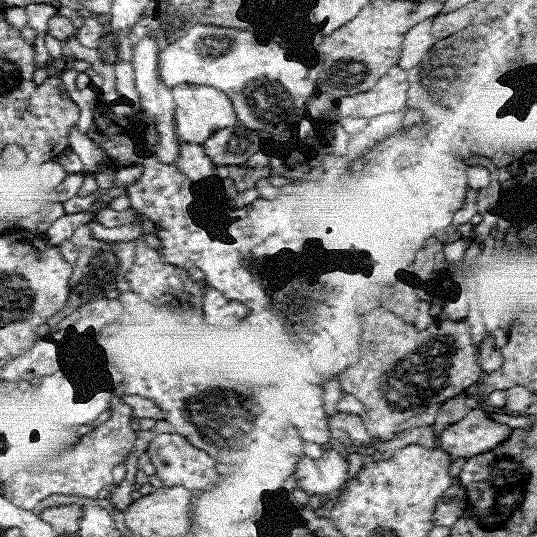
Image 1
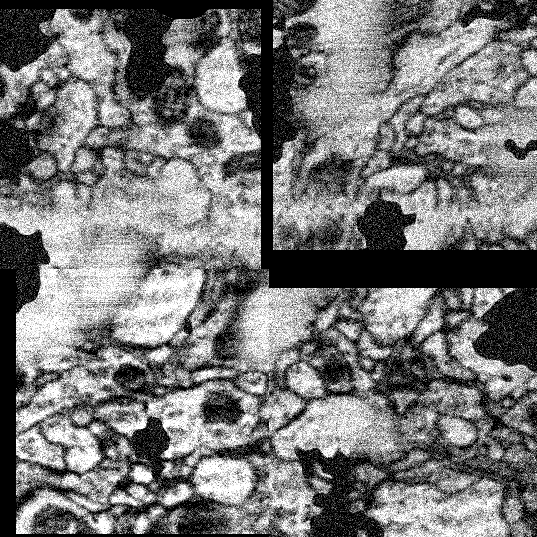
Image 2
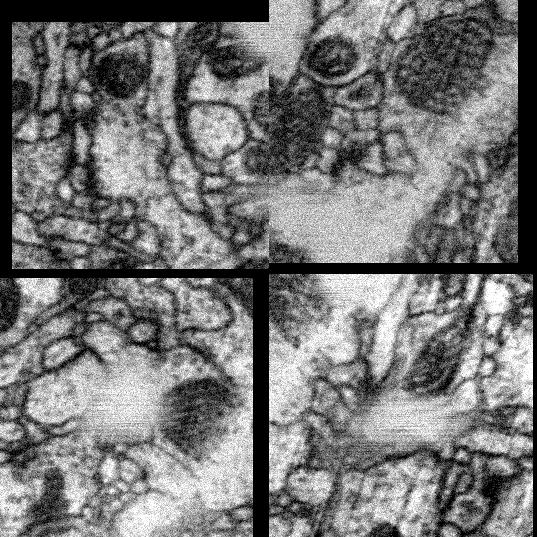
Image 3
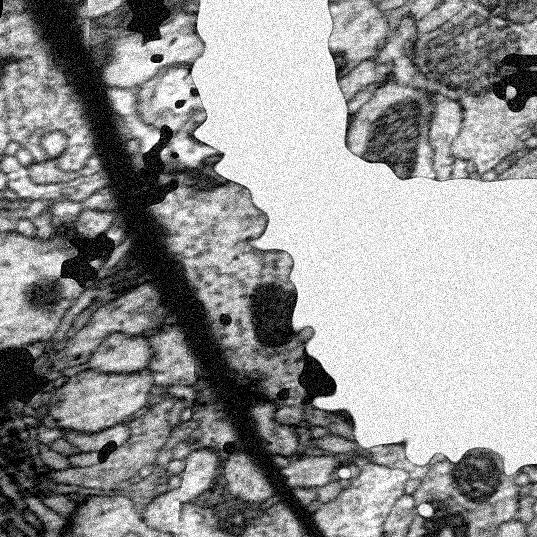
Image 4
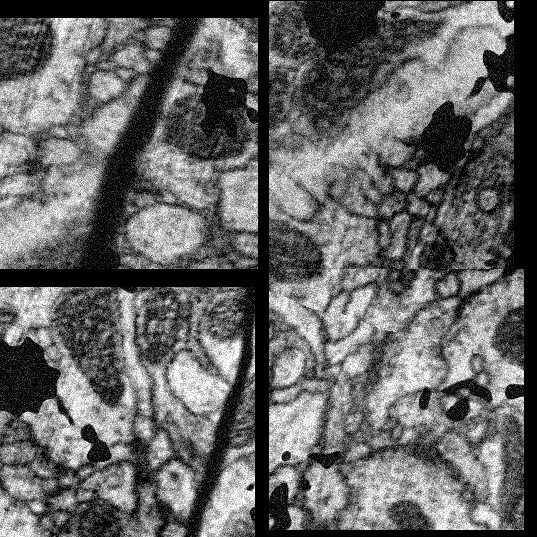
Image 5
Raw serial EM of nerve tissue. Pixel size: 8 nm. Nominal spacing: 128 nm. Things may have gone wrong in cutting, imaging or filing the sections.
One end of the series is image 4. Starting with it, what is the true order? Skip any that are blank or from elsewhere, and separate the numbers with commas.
4, 1, 3, 5, 2

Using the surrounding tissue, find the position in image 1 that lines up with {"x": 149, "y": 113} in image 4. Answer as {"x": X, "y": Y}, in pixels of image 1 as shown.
{"x": 170, "y": 127}

